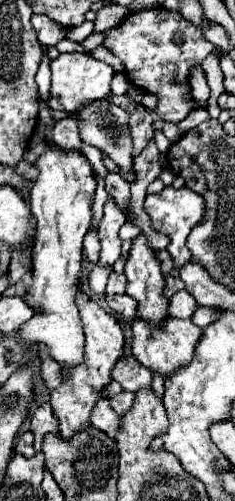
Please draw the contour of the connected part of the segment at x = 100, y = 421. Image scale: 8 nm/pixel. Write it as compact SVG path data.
M108 397L100 399L92 409L92 425L104 431L108 437L116 439L116 433L120 429L120 415L116 415L116 411L110 407Z

